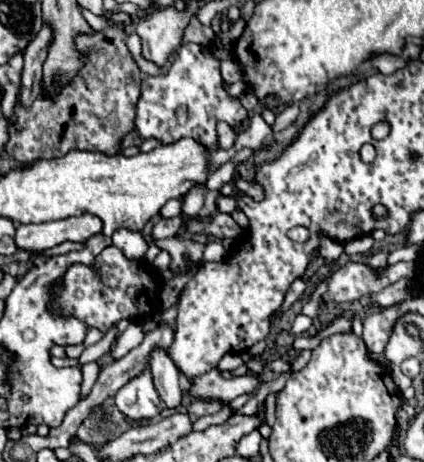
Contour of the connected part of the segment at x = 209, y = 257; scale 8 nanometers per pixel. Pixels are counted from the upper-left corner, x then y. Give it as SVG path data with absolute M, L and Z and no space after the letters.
M209 242L207 248L205 248L205 256L203 260L205 262L219 262L225 258L225 248L221 242Z

